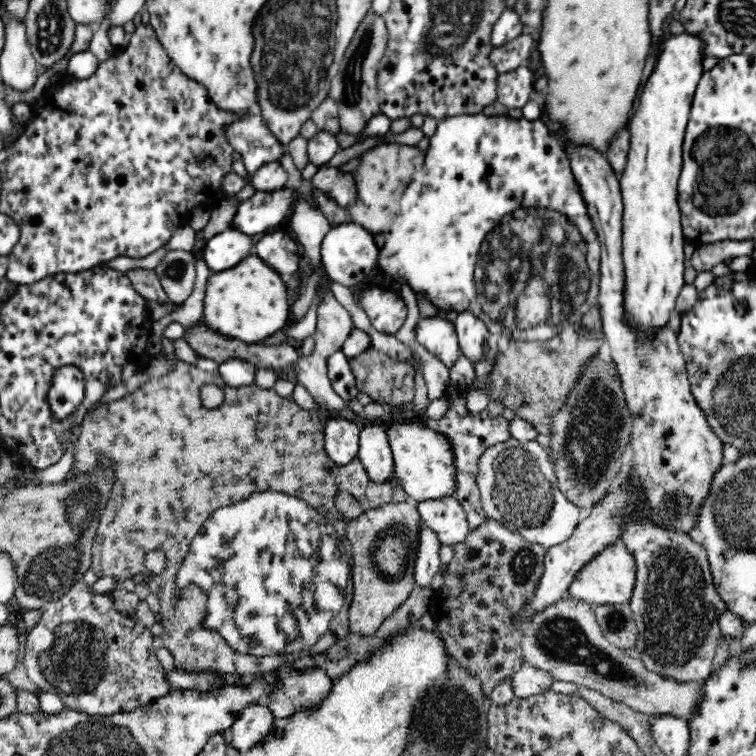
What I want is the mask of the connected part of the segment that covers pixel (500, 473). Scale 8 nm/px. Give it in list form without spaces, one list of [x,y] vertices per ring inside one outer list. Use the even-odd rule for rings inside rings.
[[[510,437],[506,442],[499,442],[494,446],[488,447],[482,454],[481,459],[478,461],[478,474],[477,474],[477,485],[479,486],[479,491],[481,494],[481,504],[484,508],[486,515],[489,518],[498,520],[502,525],[505,525],[506,528],[509,528],[515,532],[518,532],[526,541],[530,543],[538,544],[540,547],[544,548],[545,551],[548,549],[566,542],[570,536],[572,536],[576,526],[579,524],[580,520],[580,509],[576,505],[570,503],[570,501],[559,491],[558,481],[554,472],[553,464],[549,459],[548,453],[546,450],[536,441],[529,440],[528,442],[520,442],[515,438]]]

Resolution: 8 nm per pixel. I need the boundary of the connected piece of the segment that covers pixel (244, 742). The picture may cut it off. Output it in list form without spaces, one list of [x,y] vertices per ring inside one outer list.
[[[266,702],[246,706],[228,731],[228,743],[244,753],[264,740],[264,736],[272,730],[274,720],[275,716]]]

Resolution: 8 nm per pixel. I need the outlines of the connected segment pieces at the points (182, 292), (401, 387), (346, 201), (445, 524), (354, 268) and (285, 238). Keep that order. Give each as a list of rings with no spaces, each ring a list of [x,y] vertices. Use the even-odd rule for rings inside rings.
[[[171,249],[155,267],[155,273],[171,303],[182,304],[192,294],[196,261],[194,251]]]
[[[374,347],[358,356],[357,359],[350,360],[350,363],[358,390],[367,393],[373,402],[378,402],[383,406],[392,404],[401,406],[412,402],[414,374],[416,374],[416,368],[412,363],[394,360],[388,354],[374,349]]]
[[[318,167],[311,181],[314,187],[331,196],[344,210],[348,210],[357,197],[356,181],[353,173],[343,174],[341,168]]]
[[[442,496],[415,503],[426,527],[436,533],[440,543],[452,547],[466,539],[471,532],[465,510],[454,497]]]
[[[345,221],[336,226],[331,226],[322,238],[320,244],[321,262],[326,274],[334,280],[340,282],[342,286],[356,286],[360,284],[366,276],[373,273],[373,269],[378,262],[379,248],[374,241],[374,234],[362,228],[359,224]]]
[[[284,230],[275,233],[264,233],[255,238],[254,253],[268,266],[272,267],[284,280],[298,273],[298,262],[301,261],[296,239]]]

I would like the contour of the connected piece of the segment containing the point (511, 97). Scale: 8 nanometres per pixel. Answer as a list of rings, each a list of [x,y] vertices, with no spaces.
[[[525,64],[511,72],[499,74],[497,78],[497,100],[508,109],[527,109],[534,95],[535,79]]]

